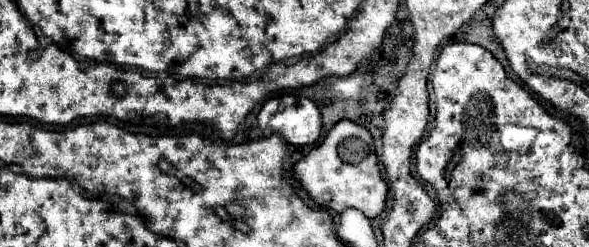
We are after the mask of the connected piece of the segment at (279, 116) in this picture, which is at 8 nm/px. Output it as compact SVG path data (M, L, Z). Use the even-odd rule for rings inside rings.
M280 95L268 99L258 113L262 133L280 135L290 145L312 145L320 137L322 121L318 107L298 95Z

